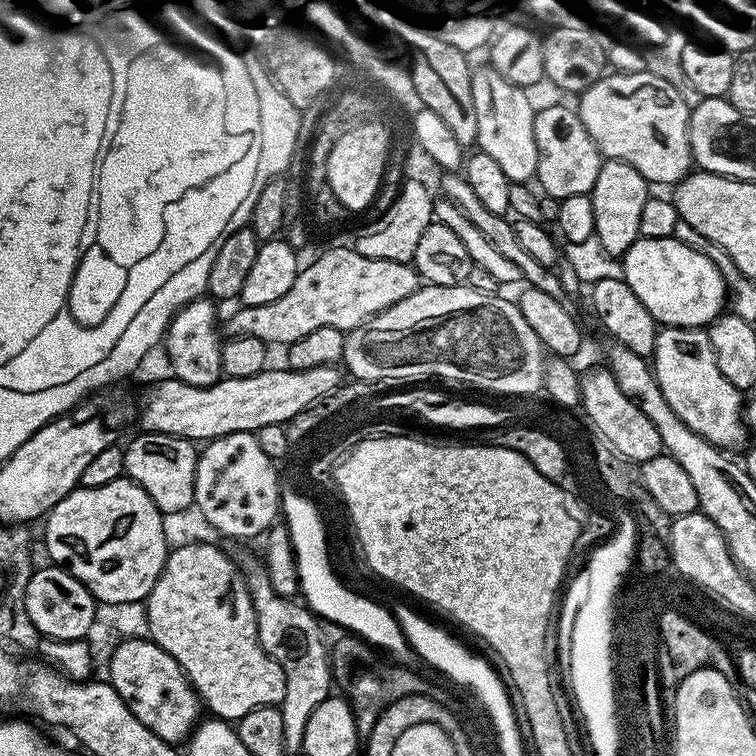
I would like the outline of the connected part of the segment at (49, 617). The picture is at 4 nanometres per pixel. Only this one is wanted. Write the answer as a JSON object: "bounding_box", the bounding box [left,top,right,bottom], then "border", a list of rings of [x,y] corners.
{"bounding_box":[24,566,97,642],"border":[[[47,566],[48,568],[37,567],[28,580],[24,591],[24,605],[30,614],[30,622],[40,631],[41,637],[50,639],[52,642],[65,642],[69,640],[83,640],[87,637],[94,622],[97,600],[90,594],[90,590],[78,578],[74,578],[71,572],[59,566]]]}

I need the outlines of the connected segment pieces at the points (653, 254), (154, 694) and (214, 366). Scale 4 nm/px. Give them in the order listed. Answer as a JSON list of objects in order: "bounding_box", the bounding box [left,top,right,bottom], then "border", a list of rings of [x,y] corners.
[{"bounding_box":[622,236,725,328],"border":[[[675,236],[635,240],[622,257],[622,279],[638,294],[657,325],[670,328],[704,328],[725,311],[724,275],[706,254],[686,246]]]},{"bounding_box":[108,638,202,746],"border":[[[151,638],[126,640],[114,649],[108,680],[122,702],[130,706],[138,722],[154,730],[154,734],[158,734],[158,738],[167,744],[176,746],[179,740],[180,743],[187,741],[201,719],[202,701],[188,681],[187,674]]]},{"bounding_box":[162,298,224,386],"border":[[[197,298],[184,304],[172,316],[168,330],[164,333],[162,348],[168,351],[171,375],[190,386],[214,386],[224,376],[222,366],[222,336],[216,333],[217,305],[208,298]]]}]

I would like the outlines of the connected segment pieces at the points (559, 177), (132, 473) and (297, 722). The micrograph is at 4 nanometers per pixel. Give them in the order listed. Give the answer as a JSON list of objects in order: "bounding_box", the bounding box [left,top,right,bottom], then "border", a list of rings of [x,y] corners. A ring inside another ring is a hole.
[{"bounding_box":[534,104,602,201],"border":[[[548,104],[544,109],[541,107],[534,118],[534,142],[538,146],[538,170],[534,180],[540,183],[539,191],[543,195],[562,201],[574,194],[591,193],[594,182],[598,182],[602,157],[594,138],[590,138],[586,126],[582,126],[582,118],[575,107],[567,108],[564,104]]]},{"bounding_box":[124,431,198,514],"border":[[[141,431],[139,435],[134,437],[124,448],[124,470],[127,479],[142,486],[142,490],[146,490],[146,494],[150,494],[150,502],[154,502],[154,506],[158,506],[161,514],[193,507],[196,503],[194,478],[196,477],[196,458],[198,455],[197,445],[193,441],[183,440],[170,434]]]},{"bounding_box":[242,563,334,754],"border":[[[263,563],[243,565],[242,575],[254,606],[260,645],[270,658],[274,658],[274,662],[278,662],[278,666],[282,666],[282,674],[286,678],[286,694],[278,705],[286,738],[284,750],[288,754],[299,753],[304,747],[306,722],[310,722],[310,714],[314,714],[321,702],[328,699],[334,684],[330,652],[320,633],[321,621],[303,603],[274,594],[274,586],[270,586]]]}]

